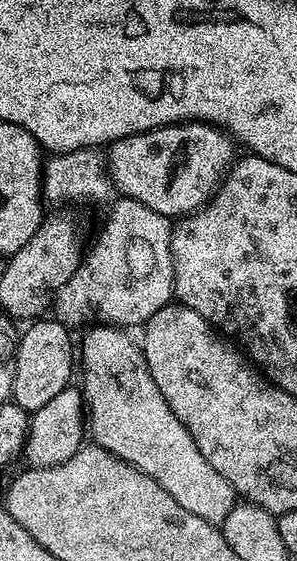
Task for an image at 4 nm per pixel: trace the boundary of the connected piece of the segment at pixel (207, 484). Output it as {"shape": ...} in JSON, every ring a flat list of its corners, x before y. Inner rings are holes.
{"shape":[[99,323,94,326,83,337,83,350,78,350,77,357,83,360,83,385,81,384,81,392,85,402,86,424,89,426,89,437,94,444,104,448,105,451,111,452,114,456,127,461,136,468,142,469,145,475,151,477,156,476,157,470,153,466,147,465,147,457,159,457,159,465,163,470,158,471,157,477,161,487,165,489,177,501,183,505,186,511,196,512,201,519,205,519,212,523,222,523,229,515,229,511,233,511,233,507,237,504,237,494,235,488,227,482,221,475,217,475,217,471,213,471,213,467,209,467,209,463,203,459,201,451,197,447,197,443,193,443,193,435,189,435,189,431,181,423,181,419,177,419,177,415,171,413,169,403,165,403,165,399,161,395,161,391,157,387,157,383,153,383,151,372,147,369,147,364,143,358,143,350,130,337,130,332,124,331,119,327,112,327,106,323],[194,465,199,465,199,507,186,497,187,481,183,476,186,475,187,469,191,469]]}

